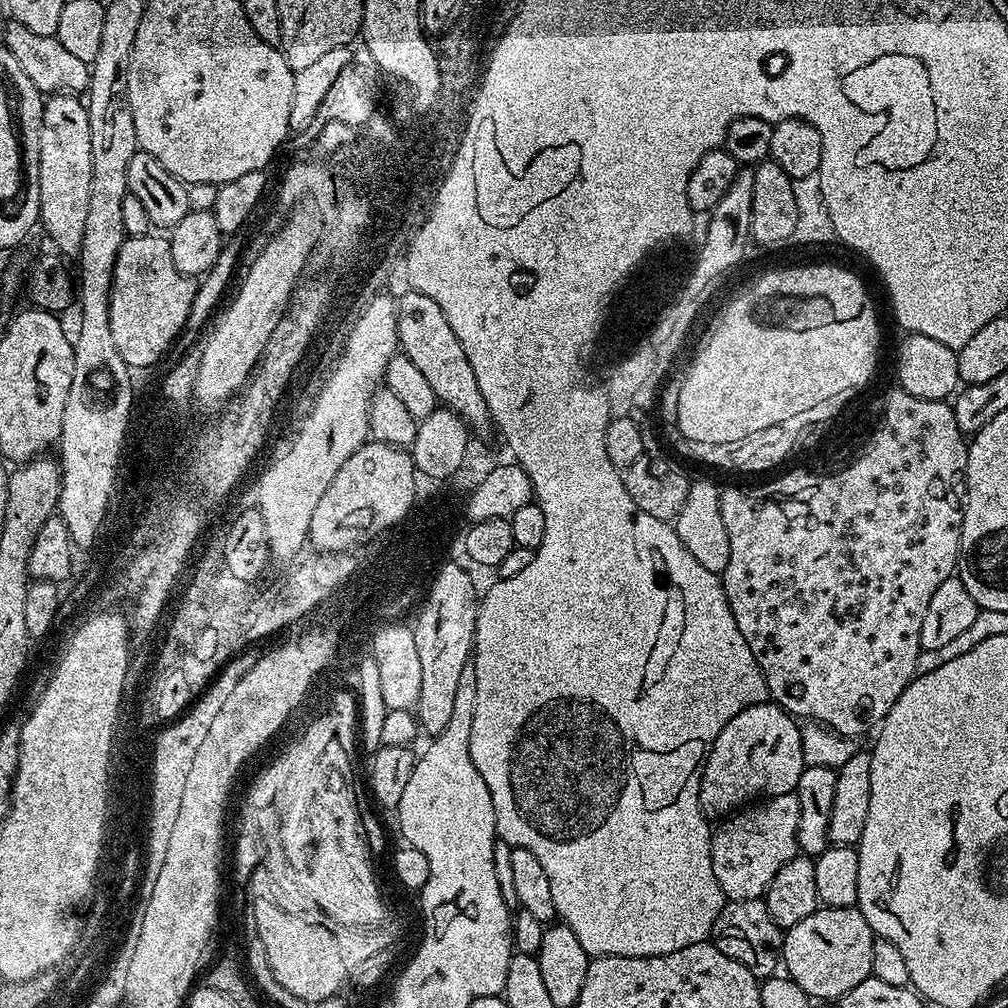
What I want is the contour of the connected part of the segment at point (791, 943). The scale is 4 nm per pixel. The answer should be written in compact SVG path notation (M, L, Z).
M820 906L810 918L802 918L798 926L783 933L782 964L788 967L787 975L809 998L835 1001L872 975L873 943L874 933L859 907Z

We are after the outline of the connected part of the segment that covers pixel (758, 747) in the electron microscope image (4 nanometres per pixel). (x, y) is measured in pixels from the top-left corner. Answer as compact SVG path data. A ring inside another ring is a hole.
M751 704L742 710L726 726L722 726L722 734L714 742L708 759L704 761L704 770L700 781L700 802L705 816L715 818L719 812L732 814L738 806L748 806L759 801L761 797L780 796L791 789L800 776L802 767L802 747L804 733L801 725L796 725L791 715L779 706L759 706Z

